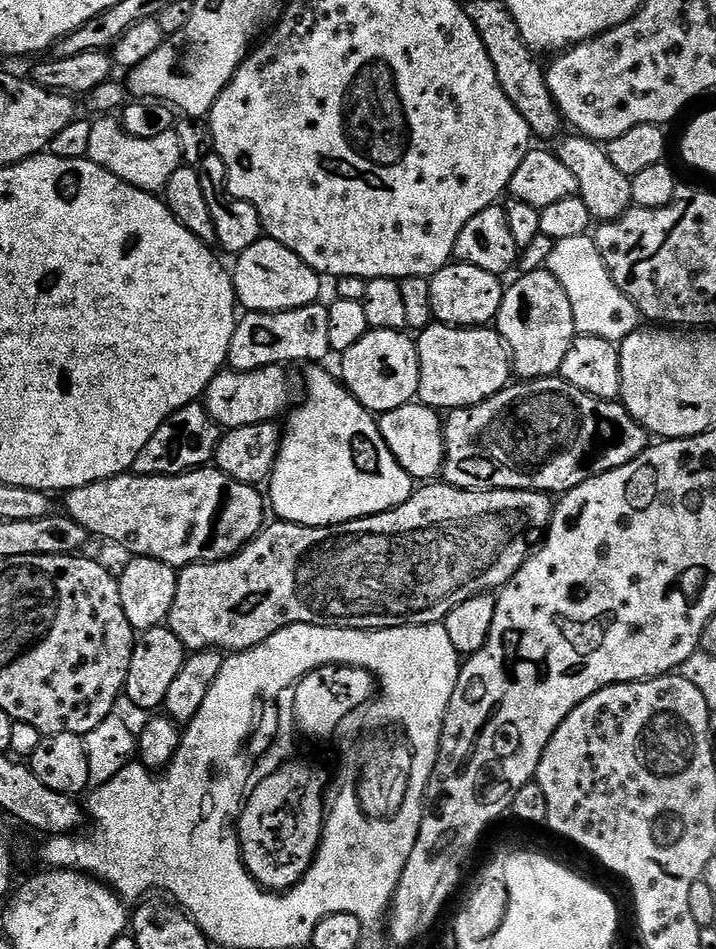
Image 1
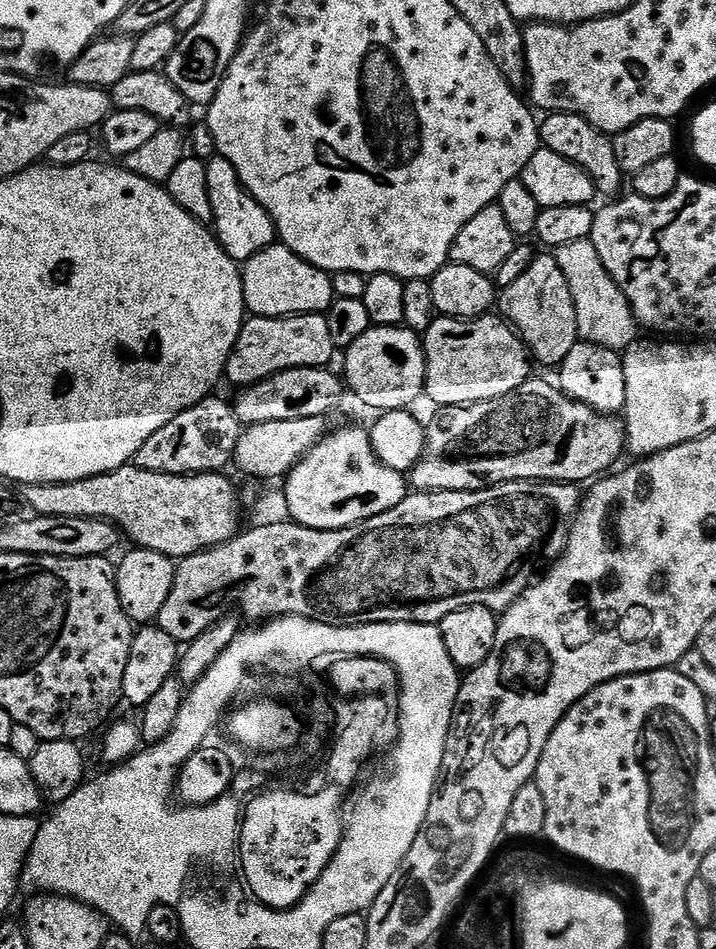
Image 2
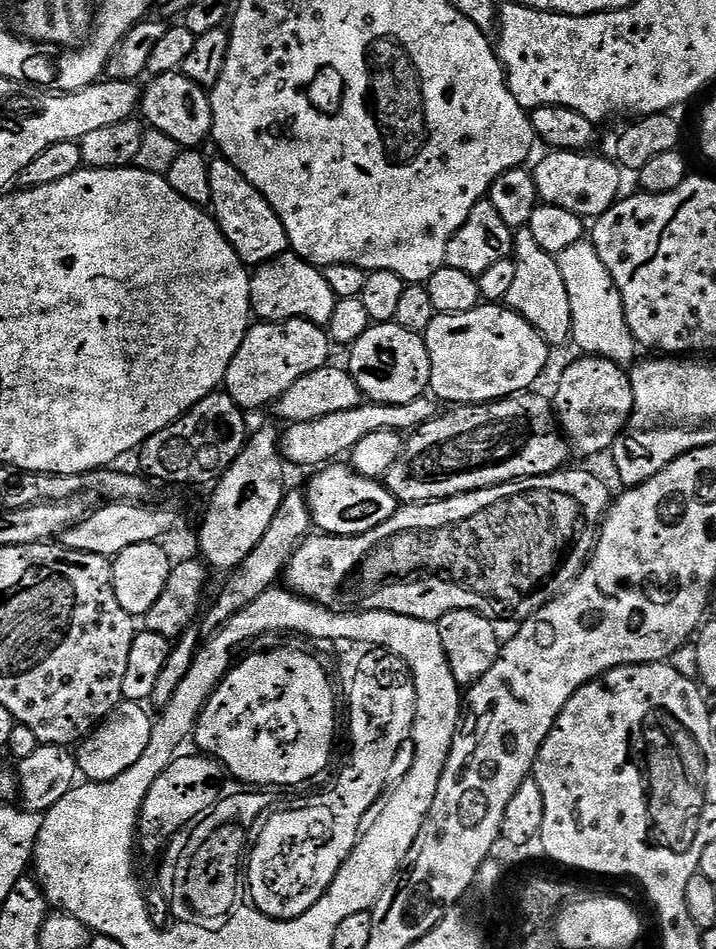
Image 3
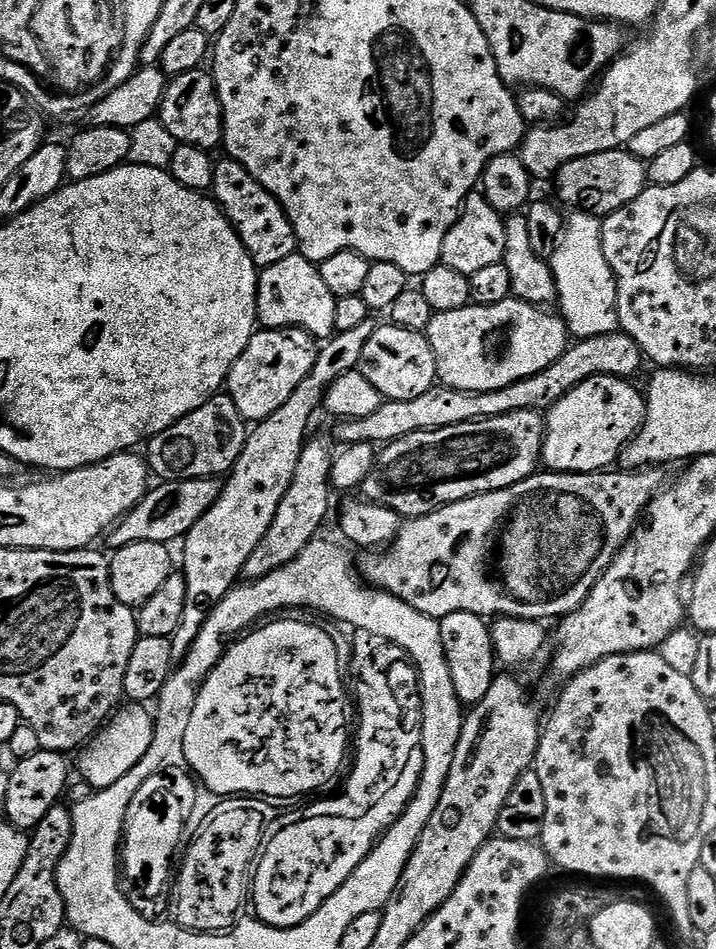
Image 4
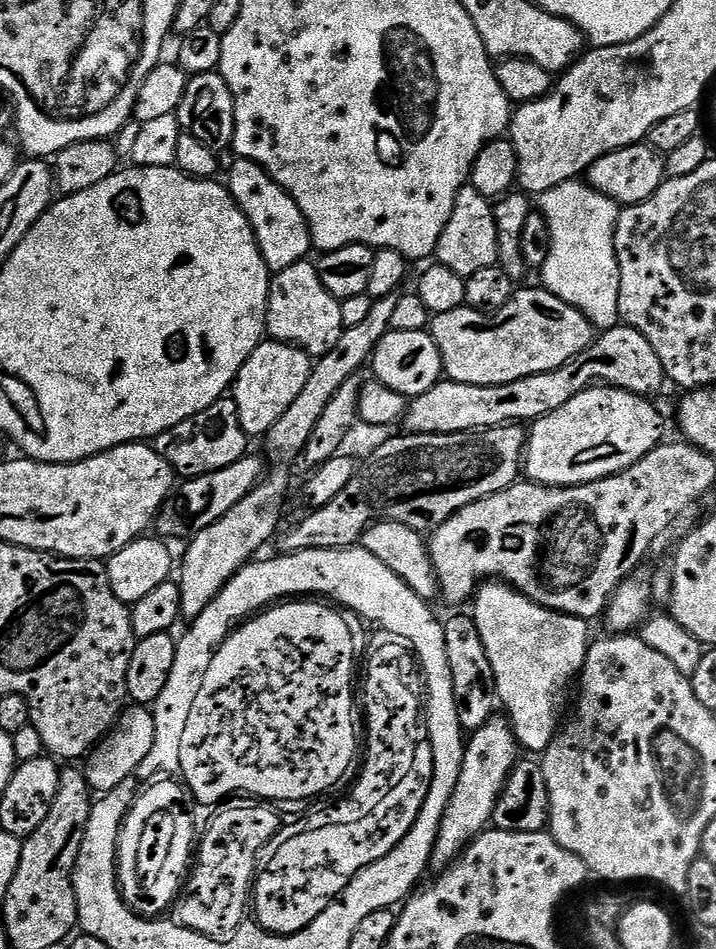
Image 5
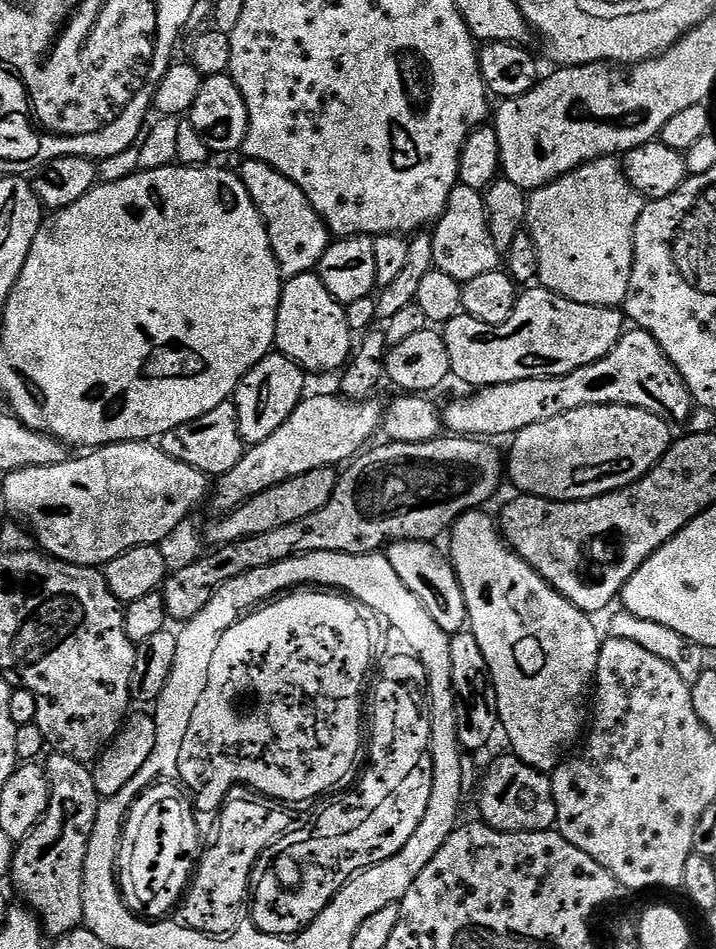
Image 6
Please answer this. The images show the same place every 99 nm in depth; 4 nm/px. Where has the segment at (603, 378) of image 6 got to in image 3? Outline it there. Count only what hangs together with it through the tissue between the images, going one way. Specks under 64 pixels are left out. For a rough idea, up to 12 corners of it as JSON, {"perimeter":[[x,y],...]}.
{"perimeter":[[427,395],[401,404],[288,424],[289,465],[312,468],[347,457],[382,430],[411,433],[438,415]]}

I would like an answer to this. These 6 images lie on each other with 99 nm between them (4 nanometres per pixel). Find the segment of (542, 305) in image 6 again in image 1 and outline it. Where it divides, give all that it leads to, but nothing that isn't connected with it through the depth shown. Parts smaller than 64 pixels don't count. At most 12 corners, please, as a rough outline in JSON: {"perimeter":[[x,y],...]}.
{"perimeter":[[492,326],[419,333],[418,400],[472,408],[514,376]]}

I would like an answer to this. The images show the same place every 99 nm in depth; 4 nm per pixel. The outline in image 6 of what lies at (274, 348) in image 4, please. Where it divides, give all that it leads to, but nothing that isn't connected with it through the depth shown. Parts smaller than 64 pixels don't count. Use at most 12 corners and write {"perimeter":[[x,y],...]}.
{"perimeter":[[269,354],[234,393],[245,445],[266,442],[305,399],[306,373]]}

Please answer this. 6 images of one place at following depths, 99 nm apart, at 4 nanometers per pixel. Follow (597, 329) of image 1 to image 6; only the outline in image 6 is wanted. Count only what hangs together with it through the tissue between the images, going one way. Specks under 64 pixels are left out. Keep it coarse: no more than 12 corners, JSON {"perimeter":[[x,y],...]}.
{"perimeter":[[612,158],[535,189],[539,283],[623,305],[645,197]]}

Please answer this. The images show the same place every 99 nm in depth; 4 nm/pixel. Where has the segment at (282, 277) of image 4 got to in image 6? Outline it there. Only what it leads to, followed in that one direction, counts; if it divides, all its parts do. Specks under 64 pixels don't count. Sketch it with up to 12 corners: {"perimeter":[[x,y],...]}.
{"perimeter":[[315,271],[284,280],[275,347],[308,374],[354,351],[345,305]]}

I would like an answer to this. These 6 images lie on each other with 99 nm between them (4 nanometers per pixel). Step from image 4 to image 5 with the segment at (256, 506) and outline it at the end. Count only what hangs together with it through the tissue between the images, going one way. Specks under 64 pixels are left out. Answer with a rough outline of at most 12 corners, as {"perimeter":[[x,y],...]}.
{"perimeter":[[398,295],[313,363],[266,434],[271,467],[187,541],[177,584],[196,620],[281,527],[288,464],[390,331]]}

